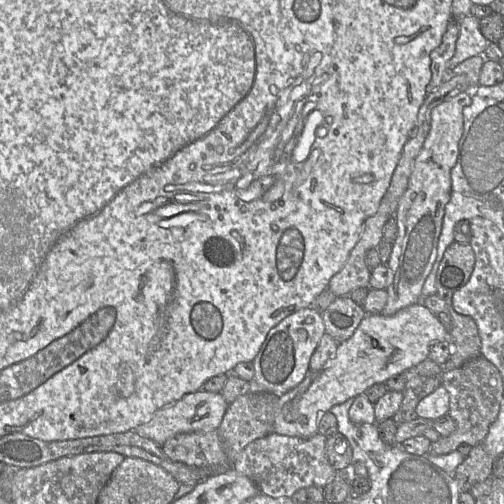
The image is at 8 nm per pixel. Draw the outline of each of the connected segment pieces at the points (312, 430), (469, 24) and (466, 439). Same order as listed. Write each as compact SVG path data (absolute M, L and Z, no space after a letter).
M415 303L392 316L366 315L352 337L339 343L336 355L319 371L308 371L304 380L279 396L273 433L310 438L318 433L318 420L335 406L356 398L374 384L412 369L428 359L430 348L450 339L450 332L422 304Z
M472 15L463 17L460 21L455 53L448 62L447 71L451 71L456 65L467 58L483 55L489 43L490 41L480 31L479 19Z
M478 356L459 368L443 372L440 382L449 393L448 415L455 421L456 429L449 436L431 442L429 454L445 455L457 451L462 445L474 447L482 444L499 414L503 399L503 380L496 366Z

